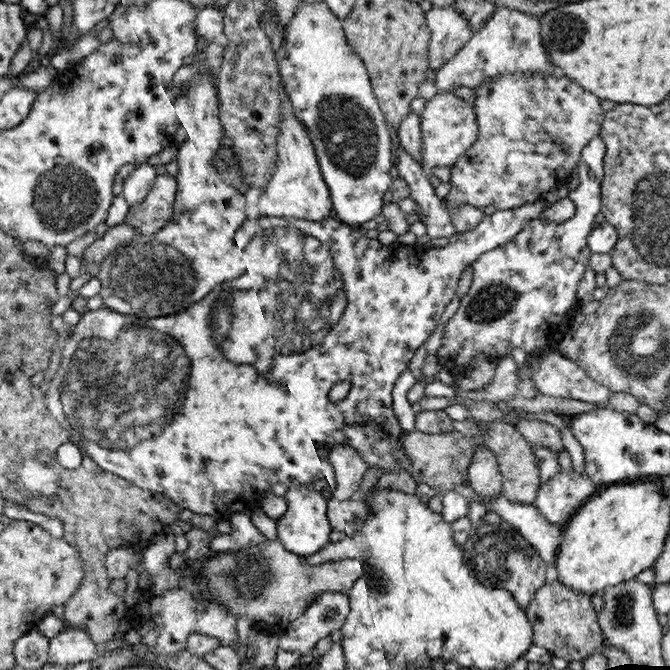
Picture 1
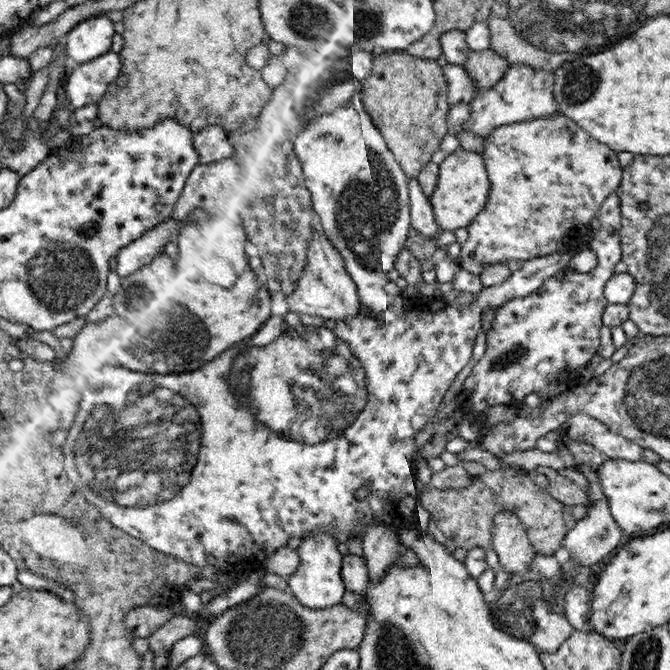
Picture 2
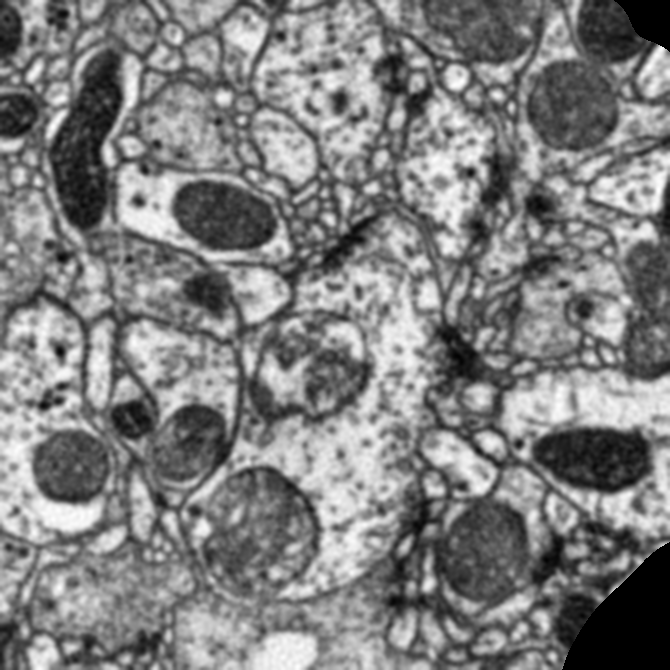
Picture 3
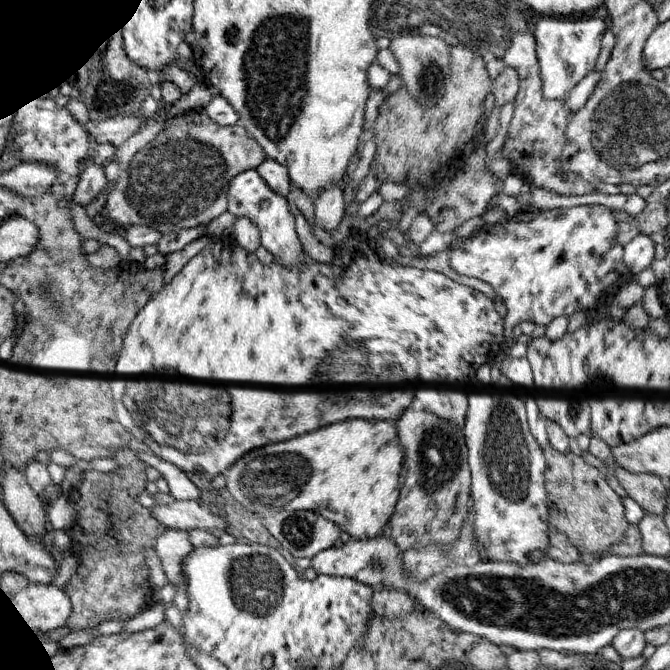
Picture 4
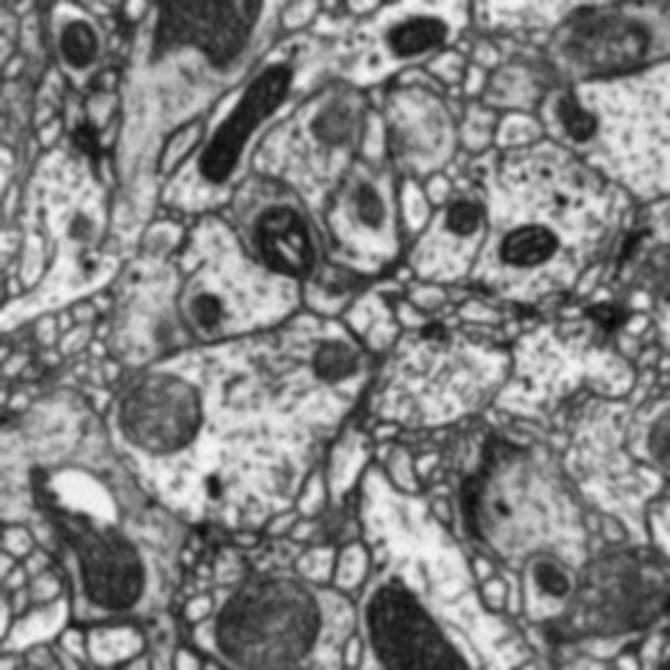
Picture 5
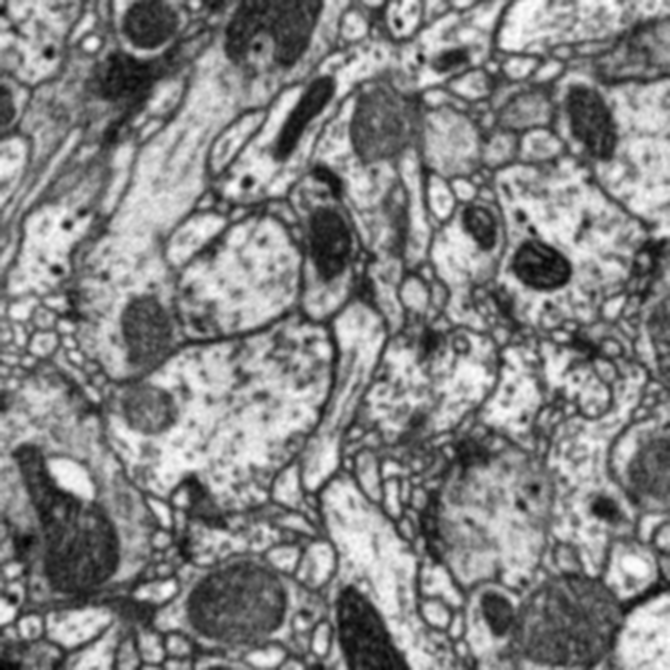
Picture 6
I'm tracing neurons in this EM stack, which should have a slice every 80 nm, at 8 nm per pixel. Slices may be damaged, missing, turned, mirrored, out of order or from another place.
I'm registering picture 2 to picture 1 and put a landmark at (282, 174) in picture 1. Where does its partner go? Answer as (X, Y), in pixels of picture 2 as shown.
(307, 267)

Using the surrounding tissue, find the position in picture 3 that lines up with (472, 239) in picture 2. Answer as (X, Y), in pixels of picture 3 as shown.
(331, 161)

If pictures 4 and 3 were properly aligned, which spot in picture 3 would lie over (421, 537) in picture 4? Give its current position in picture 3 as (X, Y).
(129, 281)

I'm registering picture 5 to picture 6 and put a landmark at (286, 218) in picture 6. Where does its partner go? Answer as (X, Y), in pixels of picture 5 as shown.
(235, 231)

